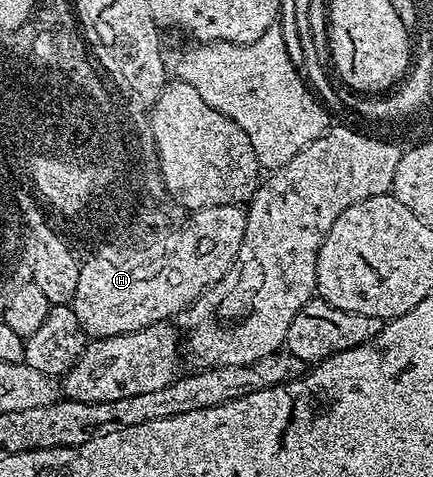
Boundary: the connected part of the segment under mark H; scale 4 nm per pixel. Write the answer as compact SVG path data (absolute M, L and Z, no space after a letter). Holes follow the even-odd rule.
M211 205L207 209L199 209L185 217L175 230L168 231L167 237L144 243L139 248L121 248L107 247L105 251L93 251L89 256L84 256L81 268L79 269L79 285L75 285L75 297L72 301L72 309L75 317L79 317L79 325L83 325L86 336L93 339L106 339L107 337L115 337L116 335L126 335L132 331L141 331L144 327L150 327L156 323L164 323L172 320L172 315L180 316L188 311L189 307L205 292L208 287L215 285L227 273L227 269L231 269L231 265L235 261L235 257L239 253L239 245L243 245L243 233L247 229L247 217L245 216L246 208L241 205ZM177 259L177 275L169 275L169 263L175 262Z

